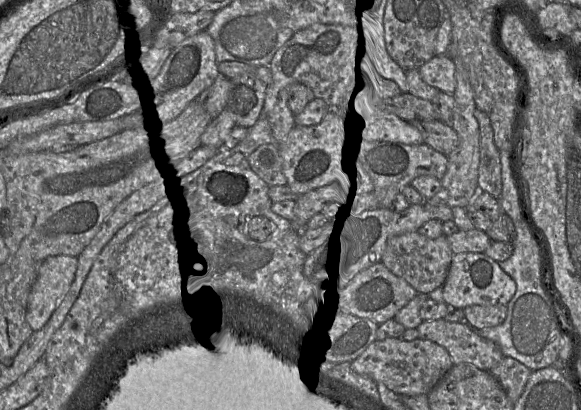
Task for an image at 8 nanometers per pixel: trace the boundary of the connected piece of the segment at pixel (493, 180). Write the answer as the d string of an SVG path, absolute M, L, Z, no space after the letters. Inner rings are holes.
M476 109L480 133L480 162L478 168L479 190L499 199L502 193L500 150L494 144L494 134L488 115Z

